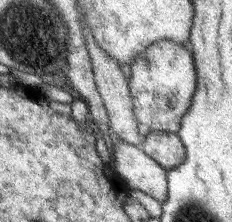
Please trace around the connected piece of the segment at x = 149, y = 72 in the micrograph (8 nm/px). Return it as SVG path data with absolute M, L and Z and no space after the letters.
M173 40L158 41L141 52L130 65L131 95L140 124L146 124L150 131L178 134L198 86L198 69L193 52Z

